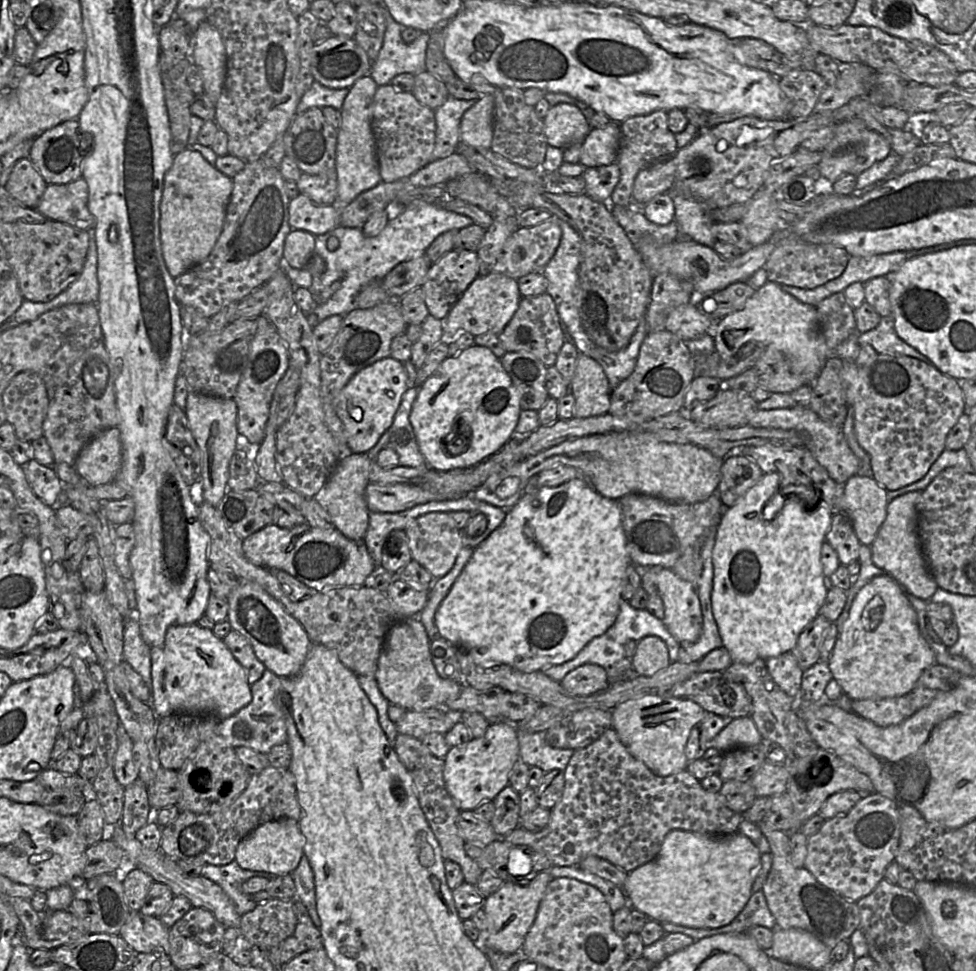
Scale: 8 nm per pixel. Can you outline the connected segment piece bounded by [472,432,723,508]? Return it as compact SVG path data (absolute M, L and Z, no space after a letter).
M609 432L568 440L527 457L490 475L472 496L496 507L513 507L532 476L554 466L567 465L579 469L600 495L612 500L627 494L644 494L673 503L693 504L717 492L722 463L723 459L694 444L660 441L648 432Z

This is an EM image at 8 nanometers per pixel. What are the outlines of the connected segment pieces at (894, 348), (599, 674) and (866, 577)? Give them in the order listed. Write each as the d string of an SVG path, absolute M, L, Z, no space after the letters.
M893 316L882 317L875 329L859 336L858 343L860 347L865 344L873 346L878 354L906 355L933 364L929 358L897 335Z
M583 664L570 671L561 686L575 696L588 696L604 691L611 684L605 669L597 664Z
M861 544L859 548L858 562L860 571L857 577L853 578L850 588L847 591L847 600L842 613L836 620L838 634L842 629L843 623L849 616L849 612L853 601L860 589L869 583L873 578L886 574L882 569L878 568L872 561L871 548L868 545Z

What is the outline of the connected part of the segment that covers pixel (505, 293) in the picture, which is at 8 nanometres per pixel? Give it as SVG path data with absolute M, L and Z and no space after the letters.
M500 273L478 275L444 319L446 338L454 338L461 332L475 337L485 333L499 335L518 308L522 296L517 280Z

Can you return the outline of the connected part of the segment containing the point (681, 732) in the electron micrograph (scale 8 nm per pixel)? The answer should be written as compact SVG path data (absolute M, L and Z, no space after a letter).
M644 695L622 702L612 710L612 728L630 754L642 761L654 774L666 777L687 769L689 761L685 756L685 747L690 732L704 720L707 714L713 713L707 713L692 700L669 695Z

